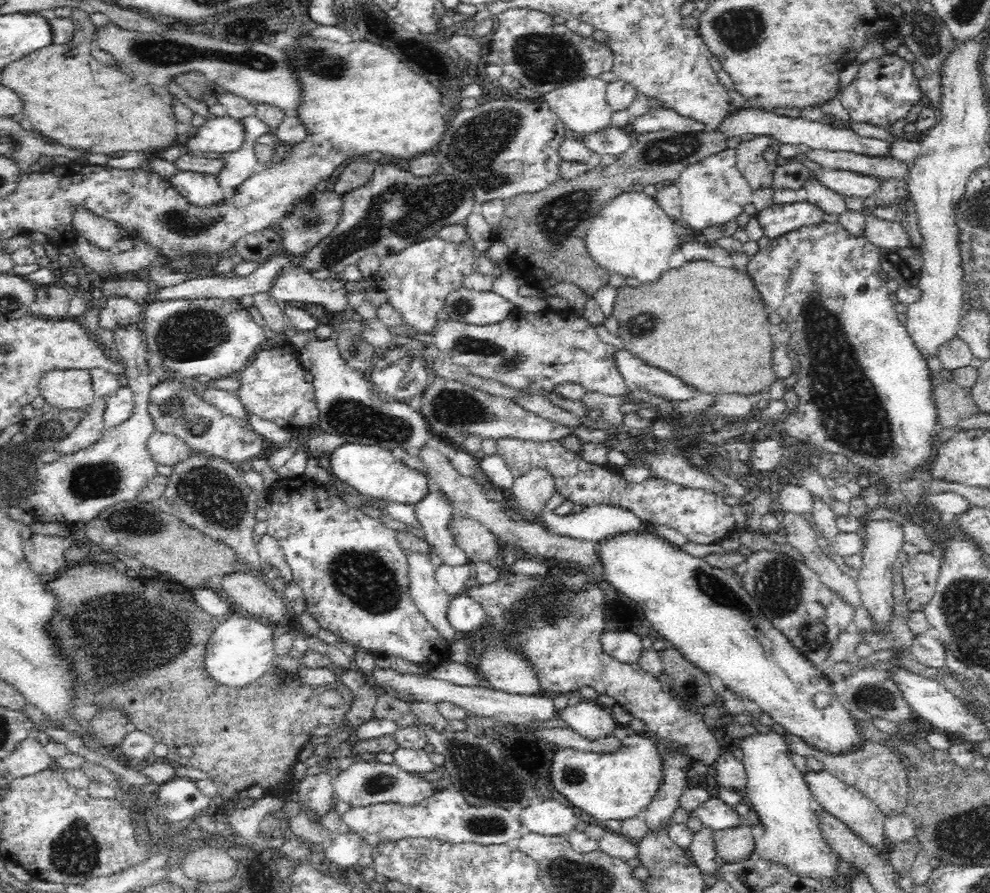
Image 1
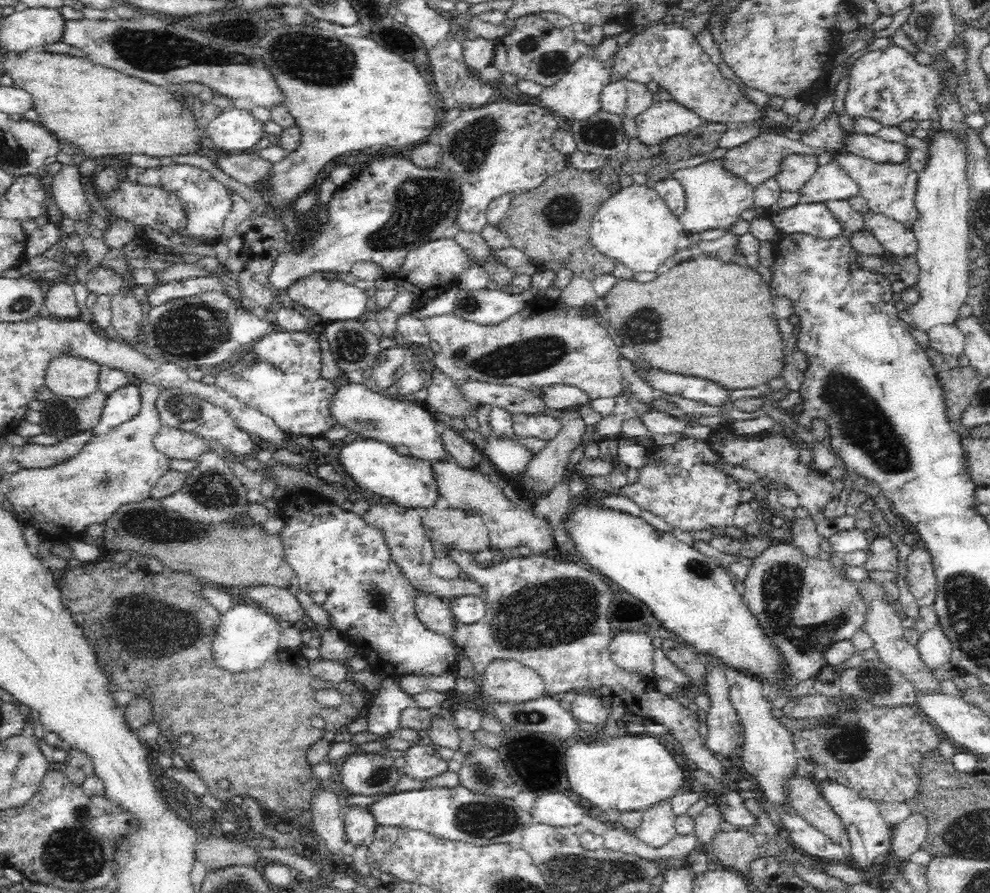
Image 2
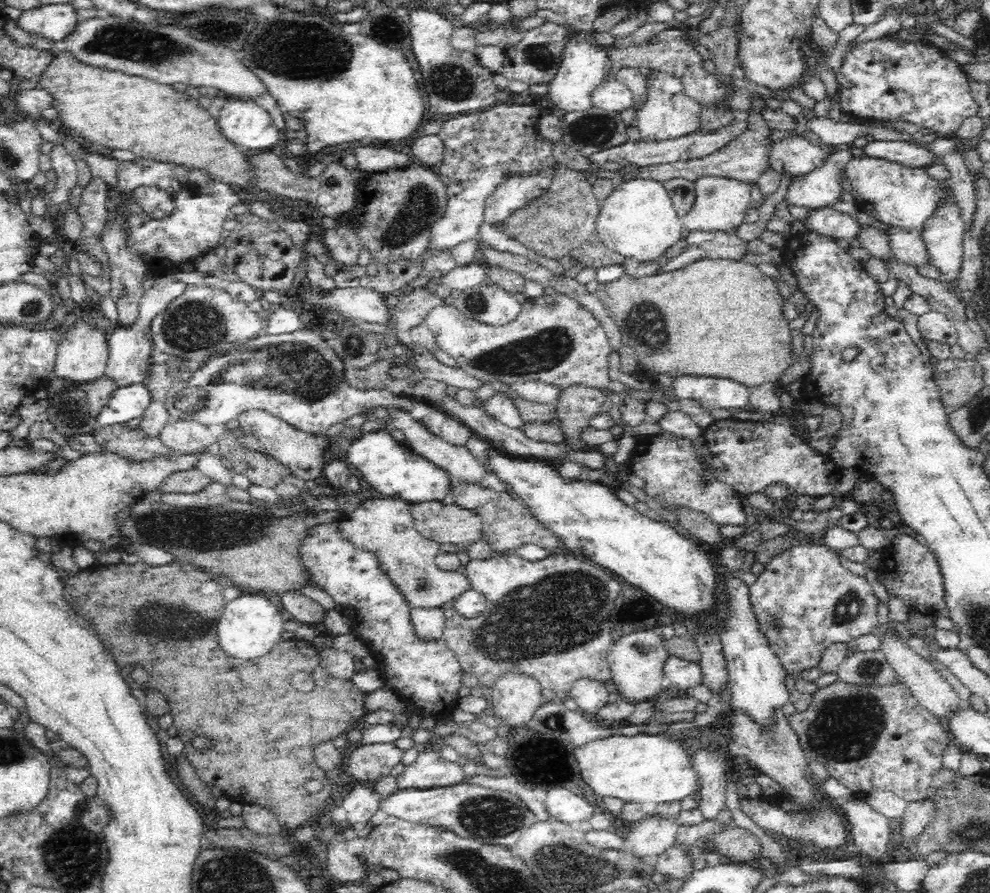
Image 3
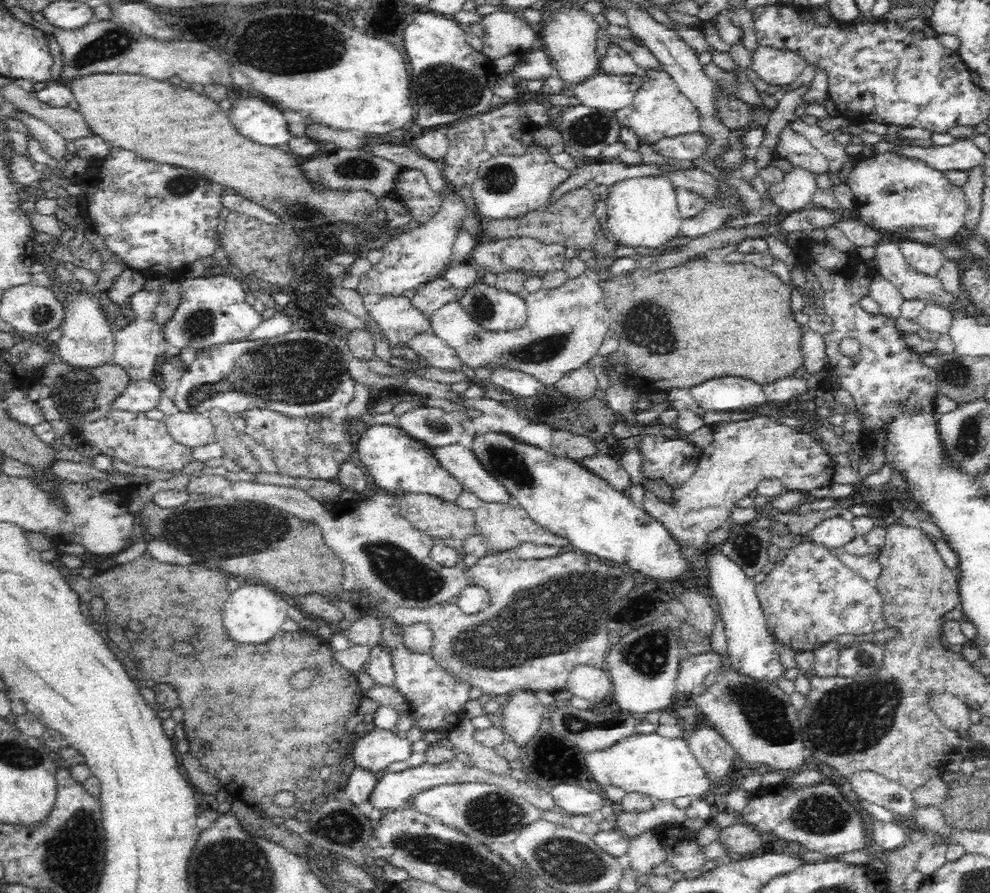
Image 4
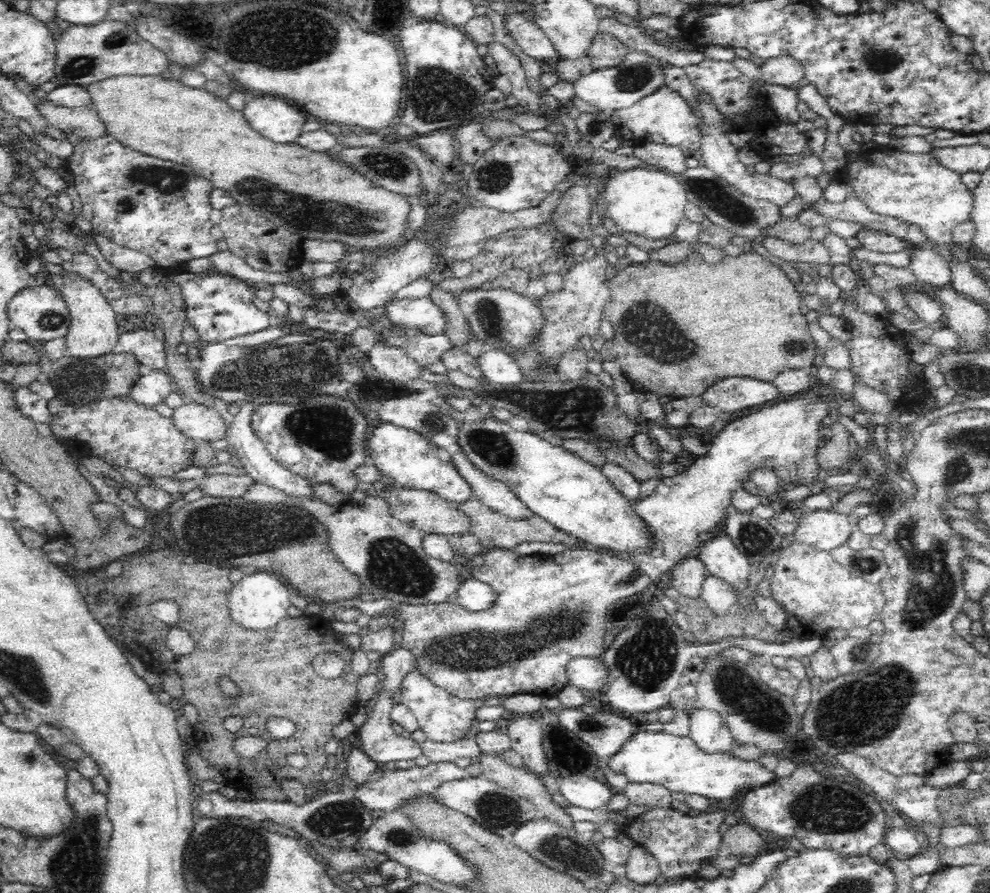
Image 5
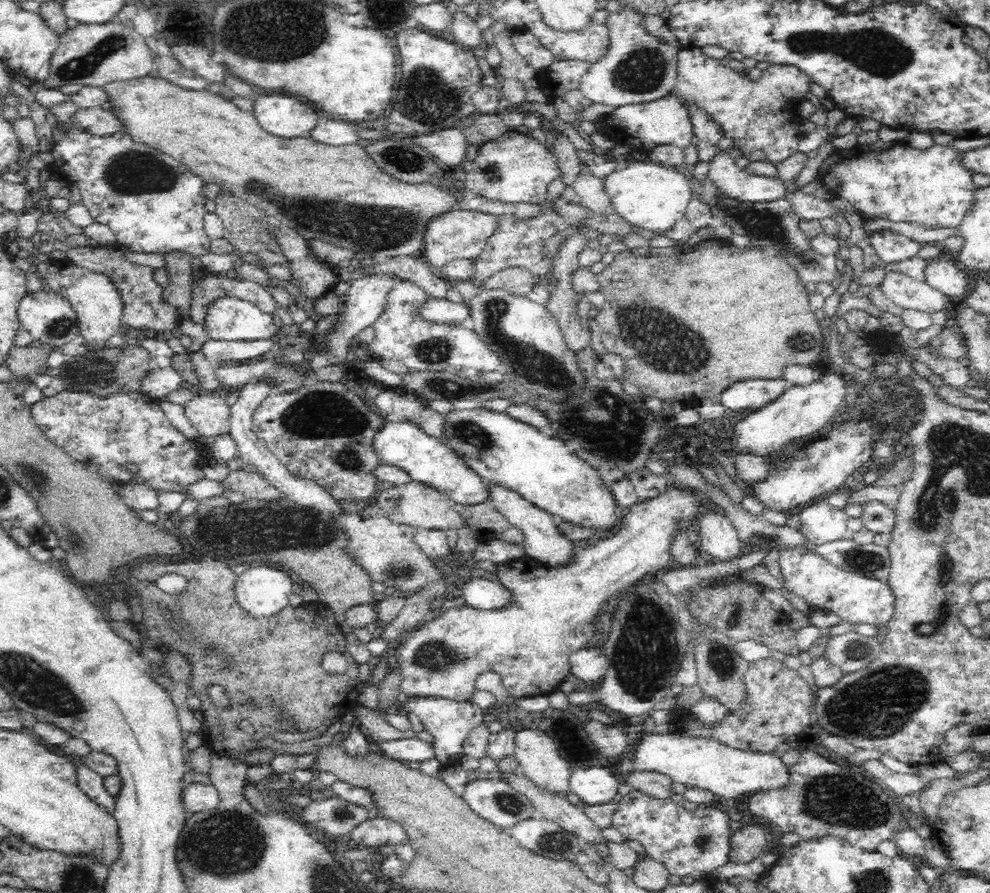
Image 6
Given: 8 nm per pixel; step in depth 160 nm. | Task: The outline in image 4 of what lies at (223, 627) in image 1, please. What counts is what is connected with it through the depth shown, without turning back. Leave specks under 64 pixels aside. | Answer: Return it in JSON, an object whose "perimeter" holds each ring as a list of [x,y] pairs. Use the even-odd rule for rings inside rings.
{"perimeter":[[[248,582],[229,594],[230,598],[223,604],[224,627],[232,638],[240,642],[264,642],[272,638],[287,618],[286,610],[291,599],[267,584]]]}

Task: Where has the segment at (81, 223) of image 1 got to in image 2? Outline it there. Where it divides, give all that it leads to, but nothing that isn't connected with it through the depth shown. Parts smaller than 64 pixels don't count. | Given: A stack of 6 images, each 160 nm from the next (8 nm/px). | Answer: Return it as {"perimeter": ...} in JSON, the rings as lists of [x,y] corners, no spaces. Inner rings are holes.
{"perimeter":[[[62,164],[60,170],[53,175],[50,186],[52,199],[58,205],[64,217],[80,220],[90,226],[90,213],[92,205],[88,202],[84,189],[82,189],[83,175],[78,167]]]}

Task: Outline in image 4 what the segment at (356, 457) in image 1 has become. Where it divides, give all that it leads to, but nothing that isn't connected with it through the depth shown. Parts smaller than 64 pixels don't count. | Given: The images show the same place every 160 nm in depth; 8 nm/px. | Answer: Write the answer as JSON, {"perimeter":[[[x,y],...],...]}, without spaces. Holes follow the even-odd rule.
{"perimeter":[[[369,422],[357,444],[356,452],[363,466],[372,474],[377,487],[387,494],[428,494],[451,503],[462,495],[462,483],[442,467],[434,450],[401,427]]]}

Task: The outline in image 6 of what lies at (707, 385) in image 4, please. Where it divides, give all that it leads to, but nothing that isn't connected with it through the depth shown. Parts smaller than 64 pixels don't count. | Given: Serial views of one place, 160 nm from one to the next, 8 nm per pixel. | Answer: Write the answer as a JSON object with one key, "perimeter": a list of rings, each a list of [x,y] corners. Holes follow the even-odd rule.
{"perimeter":[[[754,379],[732,384],[719,397],[730,410],[758,410],[774,402],[787,389],[786,379]]]}

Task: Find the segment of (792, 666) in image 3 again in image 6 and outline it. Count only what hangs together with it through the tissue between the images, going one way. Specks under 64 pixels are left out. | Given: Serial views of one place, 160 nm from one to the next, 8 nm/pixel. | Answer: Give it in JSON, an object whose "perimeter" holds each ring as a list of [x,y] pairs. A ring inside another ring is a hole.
{"perimeter":[[[799,546],[780,550],[778,562],[782,574],[779,581],[782,586],[804,599],[812,610],[832,611],[842,616],[844,622],[873,624],[878,628],[886,626],[894,616],[896,597],[887,581],[842,570],[824,560],[820,554],[806,552],[805,548]]]}

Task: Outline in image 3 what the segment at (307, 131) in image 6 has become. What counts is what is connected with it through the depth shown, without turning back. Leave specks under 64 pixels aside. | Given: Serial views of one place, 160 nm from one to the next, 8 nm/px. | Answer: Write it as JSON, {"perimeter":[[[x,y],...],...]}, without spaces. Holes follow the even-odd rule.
{"perimeter":[[[228,98],[218,112],[218,125],[230,141],[252,152],[272,150],[280,131],[264,104],[246,98]]]}

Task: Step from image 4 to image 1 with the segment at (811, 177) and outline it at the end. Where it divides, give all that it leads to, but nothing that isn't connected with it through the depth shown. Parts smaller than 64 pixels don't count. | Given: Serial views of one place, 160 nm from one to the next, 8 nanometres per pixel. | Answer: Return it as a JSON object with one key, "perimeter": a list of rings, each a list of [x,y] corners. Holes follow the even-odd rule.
{"perimeter":[[[842,169],[824,170],[820,172],[817,181],[844,198],[863,199],[872,196],[879,184],[877,177]]]}

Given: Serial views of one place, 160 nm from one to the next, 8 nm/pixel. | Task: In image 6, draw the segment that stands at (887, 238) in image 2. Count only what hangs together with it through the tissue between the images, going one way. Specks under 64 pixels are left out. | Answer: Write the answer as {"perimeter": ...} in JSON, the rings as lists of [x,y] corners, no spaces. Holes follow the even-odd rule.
{"perimeter":[[[948,259],[929,260],[926,271],[927,284],[943,295],[968,296],[974,290],[971,272],[954,265]]]}

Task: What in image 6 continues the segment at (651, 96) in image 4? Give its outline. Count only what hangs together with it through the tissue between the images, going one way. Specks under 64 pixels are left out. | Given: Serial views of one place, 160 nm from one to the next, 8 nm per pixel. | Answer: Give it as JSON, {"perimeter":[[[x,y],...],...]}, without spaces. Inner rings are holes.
{"perimeter":[[[673,92],[654,102],[615,107],[601,120],[605,128],[608,128],[606,134],[610,134],[617,144],[627,145],[632,151],[649,152],[656,146],[672,144],[684,151],[686,164],[698,162],[697,145],[692,144],[691,139],[694,131],[690,114]]]}

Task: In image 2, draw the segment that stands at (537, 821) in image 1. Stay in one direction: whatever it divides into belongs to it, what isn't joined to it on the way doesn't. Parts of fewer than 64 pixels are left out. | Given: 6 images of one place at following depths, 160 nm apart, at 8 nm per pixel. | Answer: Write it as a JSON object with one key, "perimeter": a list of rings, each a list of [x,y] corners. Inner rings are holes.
{"perimeter":[[[546,792],[536,799],[531,810],[542,824],[574,826],[584,819],[584,808],[573,802],[564,792]]]}

